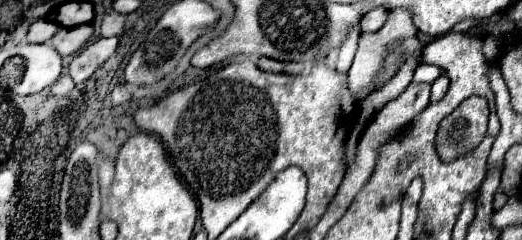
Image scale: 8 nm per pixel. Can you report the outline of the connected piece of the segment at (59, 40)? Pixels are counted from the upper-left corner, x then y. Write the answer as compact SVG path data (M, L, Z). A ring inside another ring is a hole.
M80 24L80 26L72 26L72 28L58 26L58 32L54 34L54 38L50 42L60 56L70 56L70 54L78 52L90 40L92 32L94 32L92 24Z

